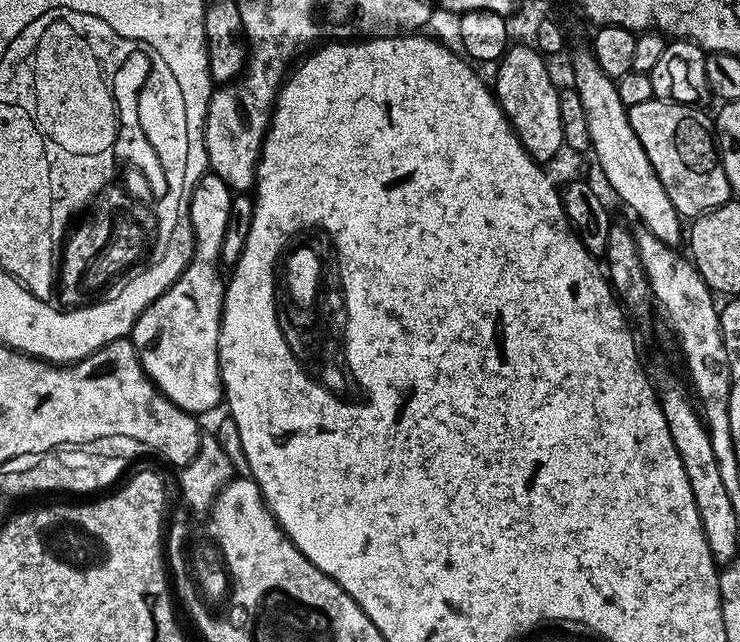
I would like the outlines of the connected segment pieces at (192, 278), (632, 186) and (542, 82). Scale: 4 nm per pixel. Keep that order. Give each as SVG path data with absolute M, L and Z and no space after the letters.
M206 174L192 191L192 197L188 203L188 213L192 222L192 238L194 241L192 258L188 265L184 268L184 273L179 276L170 287L163 292L158 298L154 298L154 302L150 302L150 306L146 306L146 310L142 310L142 314L134 322L130 333L132 345L136 347L138 358L142 362L142 366L146 370L146 374L156 383L156 388L166 398L170 398L170 402L174 402L174 406L178 406L182 410L193 414L201 414L200 412L208 412L211 408L221 407L224 400L224 384L220 380L220 355L218 354L218 334L220 333L220 319L224 313L224 289L226 287L225 277L220 277L222 273L222 265L220 263L220 251L222 250L222 238L226 238L226 222L230 222L230 206L232 205L232 197L234 193L232 189L226 186L226 182L222 182L222 178Z
M584 50L572 56L571 83L578 90L578 98L582 98L582 106L586 110L586 122L590 125L591 155L596 155L600 172L605 182L612 187L613 194L654 237L668 245L679 245L682 240L682 218L674 210L674 202L670 202L670 194L666 194L666 186L662 186L654 166L650 166L650 158L646 158L646 150L642 150L642 142L638 142L634 126L630 126L628 107L622 98L618 98L615 79L607 76L602 66L598 66L591 51Z
M513 43L495 65L494 95L530 158L544 166L564 148L562 114L558 110L560 88L548 73L549 61L531 43L528 44Z

